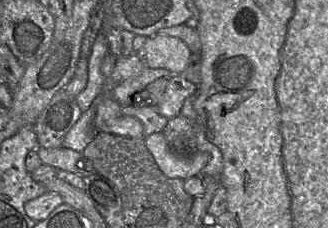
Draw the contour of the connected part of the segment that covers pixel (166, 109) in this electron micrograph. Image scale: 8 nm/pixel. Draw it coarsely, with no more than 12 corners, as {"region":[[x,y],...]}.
{"region":[[181,75],[168,79],[157,104],[160,115],[181,114],[198,86]]}

